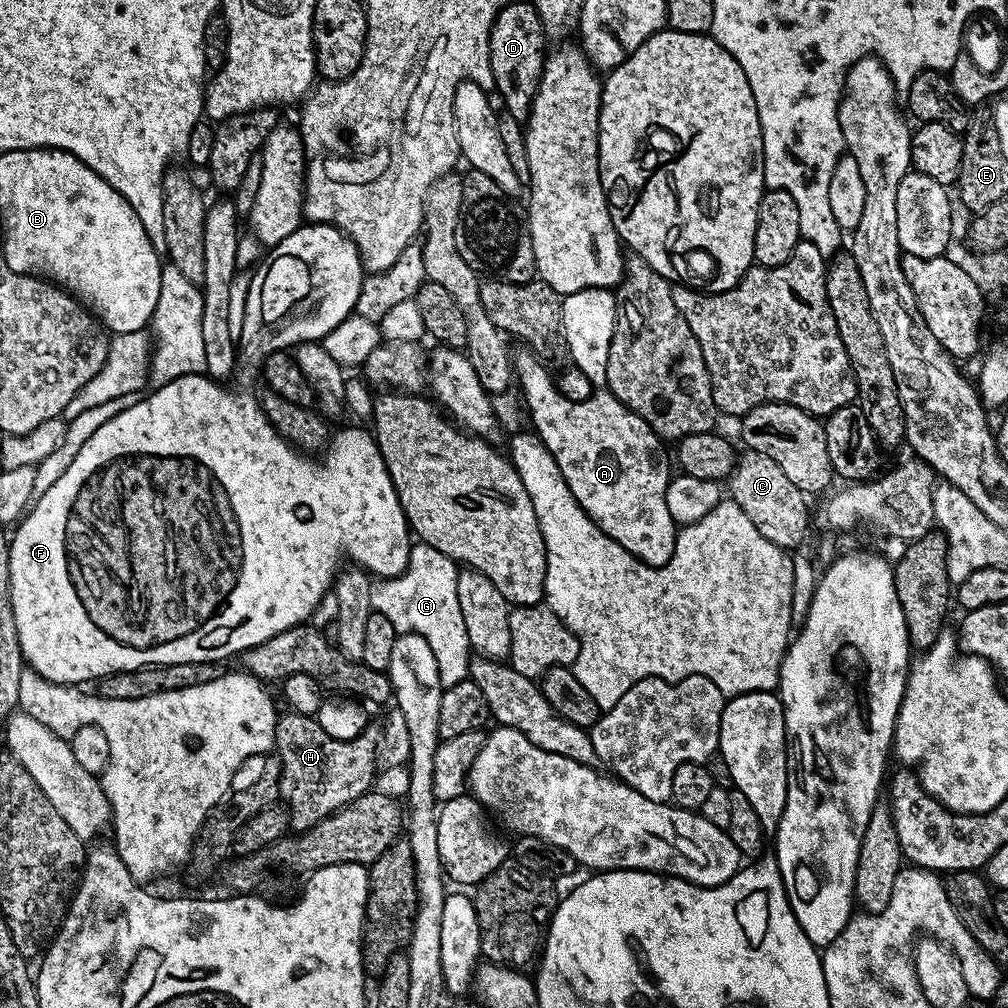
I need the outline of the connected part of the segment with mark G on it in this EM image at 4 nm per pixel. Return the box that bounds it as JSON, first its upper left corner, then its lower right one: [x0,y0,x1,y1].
[371,542,472,689]

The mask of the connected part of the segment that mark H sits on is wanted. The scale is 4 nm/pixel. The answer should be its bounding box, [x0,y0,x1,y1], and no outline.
[274,710,382,832]

